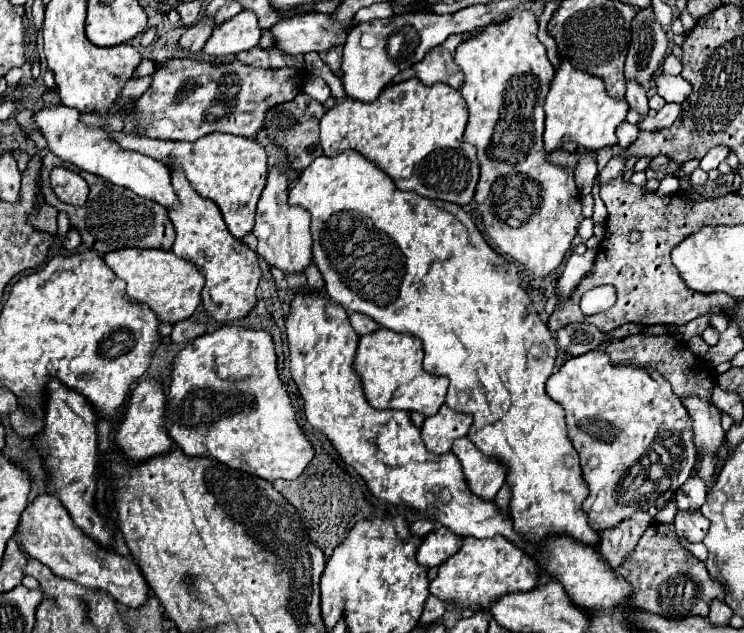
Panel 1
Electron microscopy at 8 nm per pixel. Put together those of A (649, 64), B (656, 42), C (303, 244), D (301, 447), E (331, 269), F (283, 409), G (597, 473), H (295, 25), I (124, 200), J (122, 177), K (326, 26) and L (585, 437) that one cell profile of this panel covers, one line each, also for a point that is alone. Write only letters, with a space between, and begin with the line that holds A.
A B
C
D F
E
G L
H K
I
J

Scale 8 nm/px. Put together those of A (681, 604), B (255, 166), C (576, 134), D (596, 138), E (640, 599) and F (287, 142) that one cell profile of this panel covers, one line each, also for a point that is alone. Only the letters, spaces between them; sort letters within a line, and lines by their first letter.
A E
B
C D
F

